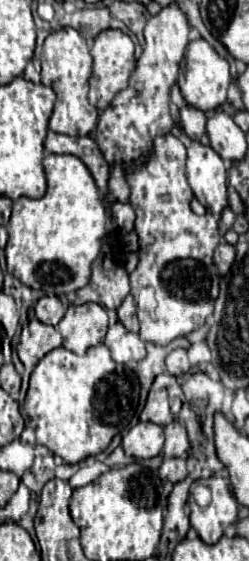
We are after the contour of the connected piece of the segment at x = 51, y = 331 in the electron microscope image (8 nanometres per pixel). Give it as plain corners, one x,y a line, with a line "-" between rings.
30,320
22,328
16,350
18,350
18,356
20,356
26,372
30,374
34,370
34,366
40,362
40,358
44,358
50,350
54,350
58,346
62,346
62,336
58,332
58,324
48,326
48,324
42,324
40,320

